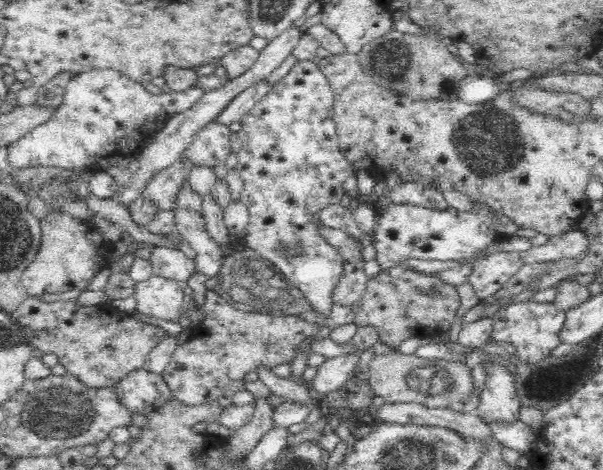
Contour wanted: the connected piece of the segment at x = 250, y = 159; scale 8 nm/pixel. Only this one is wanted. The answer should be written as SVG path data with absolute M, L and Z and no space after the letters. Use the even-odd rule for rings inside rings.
M297 61L289 74L272 84L269 91L255 106L240 118L241 130L237 136L242 148L236 152L236 171L244 185L239 200L248 208L249 219L242 233L242 244L250 248L262 261L271 261L285 278L285 287L271 292L263 278L252 293L251 302L259 312L263 308L273 315L299 315L315 310L329 317L332 292L341 278L344 264L338 250L321 235L315 214L327 204L341 202L346 194L343 183L355 175L354 168L345 160L338 147L335 121L332 119L332 91L327 78L312 61ZM291 285L290 290L286 286Z

